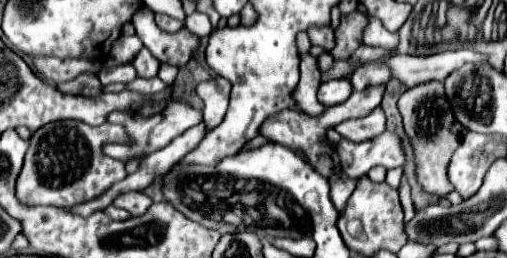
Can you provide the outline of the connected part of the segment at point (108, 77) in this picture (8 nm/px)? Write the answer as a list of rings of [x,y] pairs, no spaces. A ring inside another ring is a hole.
[[[132,63],[118,65],[118,67],[112,67],[112,69],[102,67],[100,73],[98,73],[98,79],[102,81],[102,85],[110,85],[110,83],[130,83],[136,77],[138,77],[138,73],[132,67]]]

